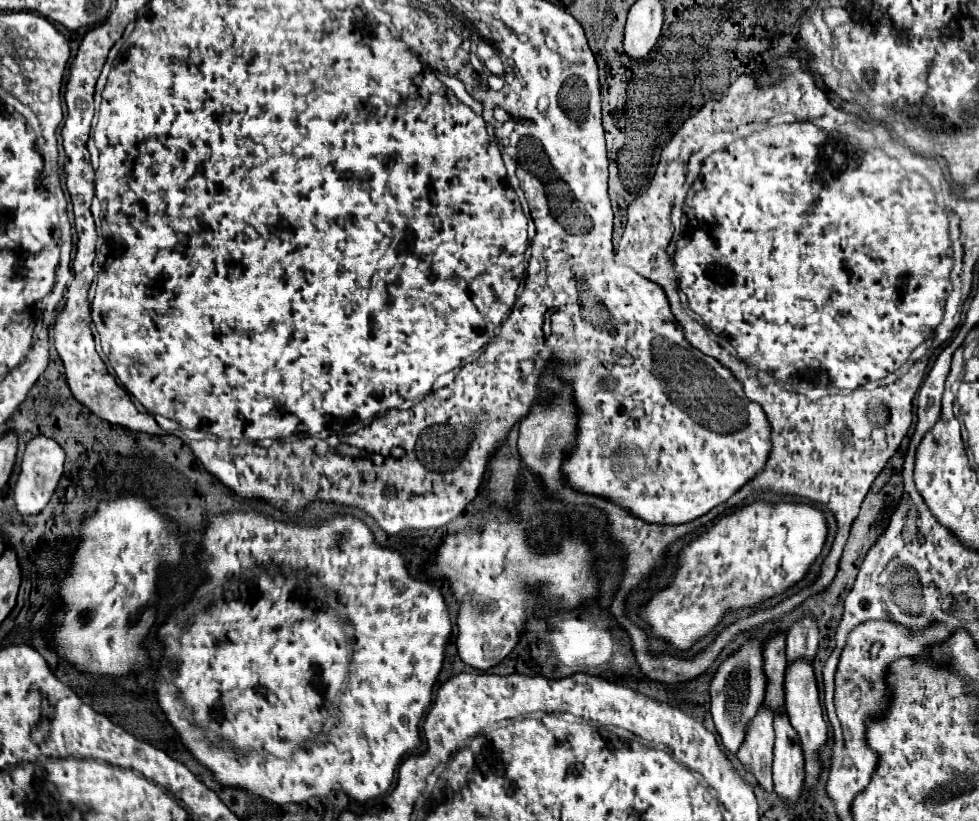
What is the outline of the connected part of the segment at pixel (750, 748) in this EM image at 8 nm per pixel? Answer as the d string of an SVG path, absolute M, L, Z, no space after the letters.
M760 704L760 712L748 724L748 736L744 736L744 744L738 750L740 762L750 768L758 780L758 784L772 792L772 758L774 758L774 728L772 728L772 712Z

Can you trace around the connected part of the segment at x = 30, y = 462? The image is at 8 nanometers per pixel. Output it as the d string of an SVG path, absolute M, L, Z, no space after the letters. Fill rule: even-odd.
M38 434L36 438L32 438L26 444L26 450L22 456L22 470L16 480L16 488L14 488L16 510L22 516L38 514L48 504L48 500L52 498L52 494L58 486L58 480L62 476L62 468L64 468L64 450L56 440L46 438L44 434Z

